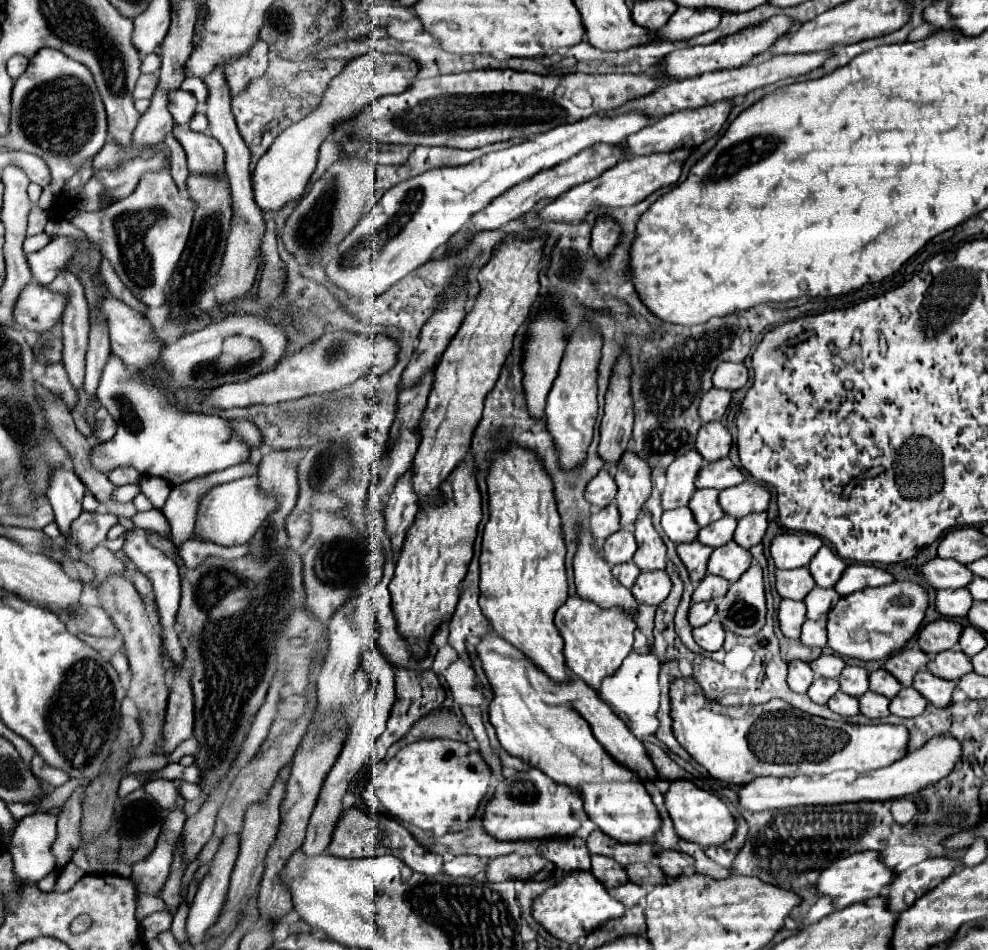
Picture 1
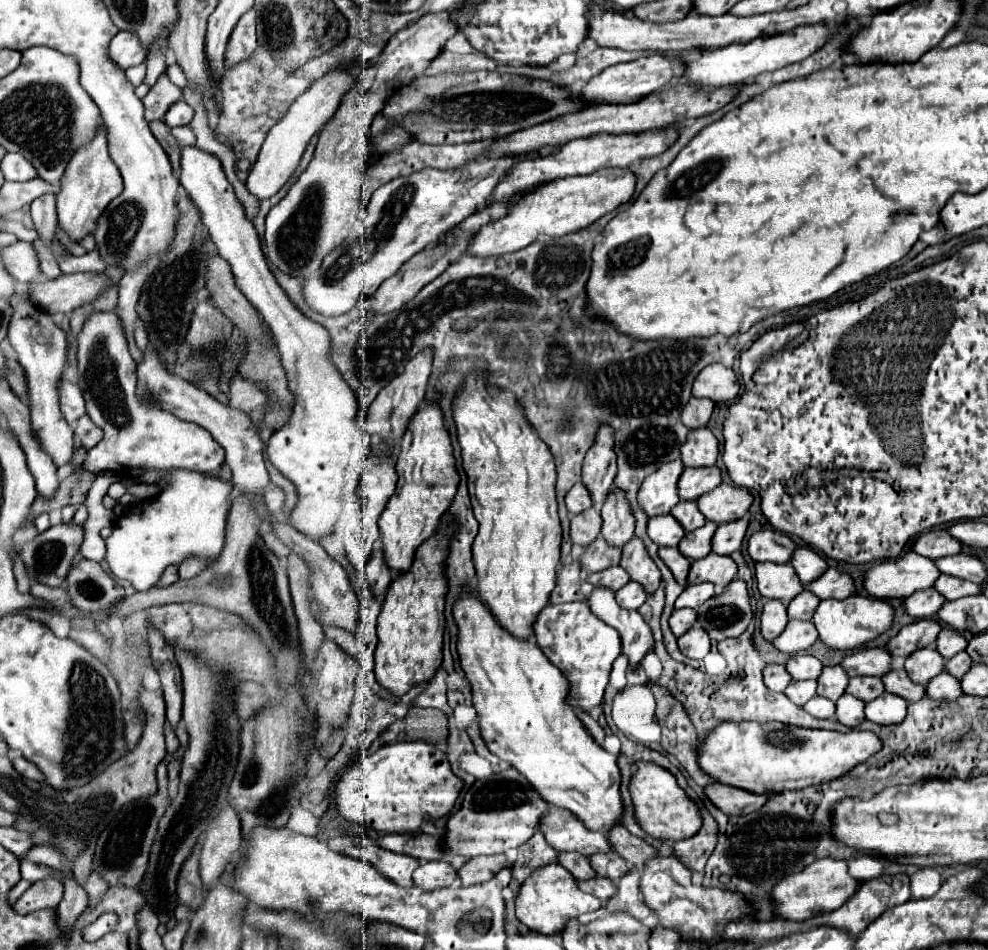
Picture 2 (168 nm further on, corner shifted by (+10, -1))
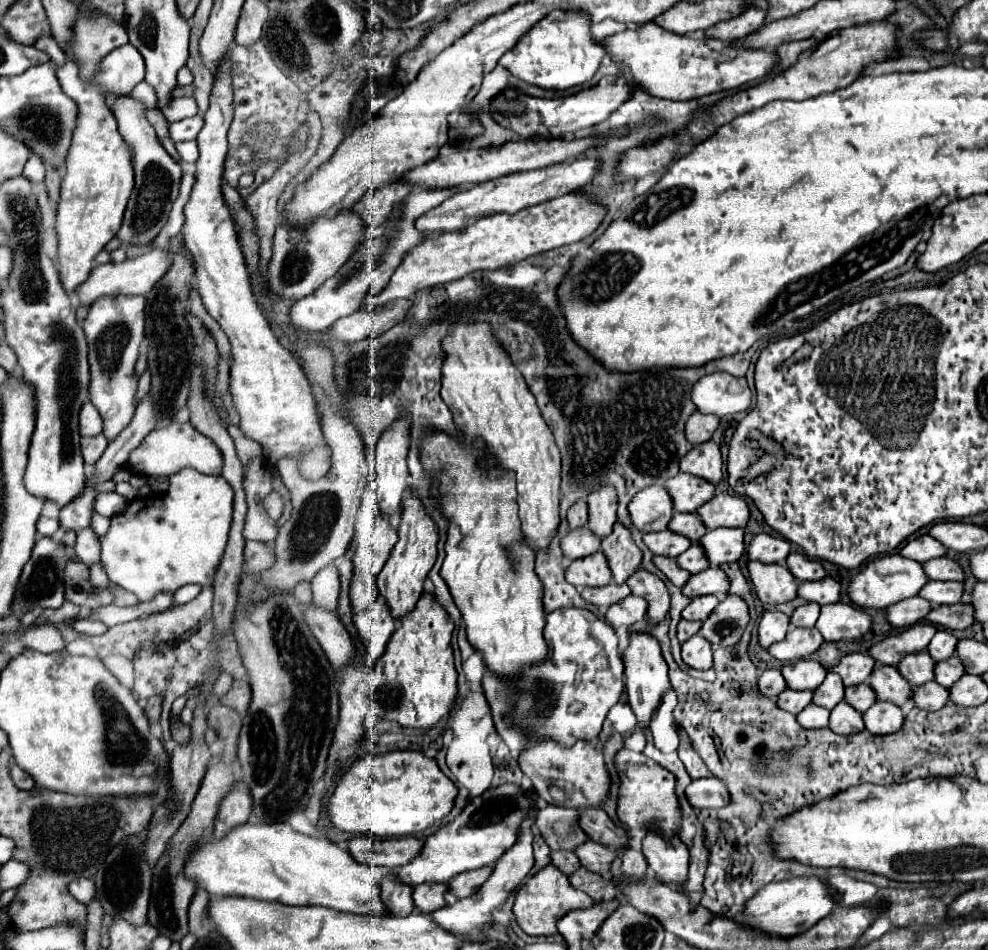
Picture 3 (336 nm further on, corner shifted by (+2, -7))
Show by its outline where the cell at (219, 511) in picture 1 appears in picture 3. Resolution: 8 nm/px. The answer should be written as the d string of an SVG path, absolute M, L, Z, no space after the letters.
M183 469L183 471L179 471L179 473L175 473L175 475L169 477L169 489L167 489L167 493L163 495L163 499L161 499L161 495L153 495L151 499L147 499L147 497L137 497L137 499L133 499L133 501L129 503L129 507L127 507L123 513L117 513L117 515L111 517L111 527L109 527L109 531L107 531L103 537L99 537L99 543L101 543L101 565L103 565L103 569L105 569L105 573L107 573L107 577L109 577L111 583L115 583L115 585L119 585L119 587L123 587L123 589L135 593L141 603L143 603L143 601L151 601L157 593L177 591L179 587L189 585L189 583L211 585L211 583L213 583L213 575L215 575L215 571L217 571L217 567L219 567L219 563L221 563L221 557L223 557L223 553L225 553L225 545L227 545L227 535L229 535L231 519L233 519L233 489L231 489L231 485L229 485L221 475L215 477L215 475L203 475L203 473L193 471L193 469Z

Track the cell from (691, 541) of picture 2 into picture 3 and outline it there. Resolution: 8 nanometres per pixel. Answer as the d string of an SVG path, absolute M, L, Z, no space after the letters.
M693 543L685 553L681 553L681 555L677 557L677 563L679 563L685 571L689 571L691 575L695 575L695 573L699 573L699 571L705 571L705 569L709 567L709 561L705 559L705 551L703 551L697 543Z

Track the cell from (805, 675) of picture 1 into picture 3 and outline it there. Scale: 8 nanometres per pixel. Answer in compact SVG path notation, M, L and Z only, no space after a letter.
M767 669L759 675L757 679L757 689L765 695L765 697L775 697L785 689L785 679L781 675L781 671L777 669Z

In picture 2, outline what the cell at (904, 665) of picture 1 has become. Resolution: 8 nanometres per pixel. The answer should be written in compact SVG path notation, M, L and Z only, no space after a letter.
M863 649L843 659L843 669L849 677L855 675L877 675L883 677L891 671L891 653L887 649Z

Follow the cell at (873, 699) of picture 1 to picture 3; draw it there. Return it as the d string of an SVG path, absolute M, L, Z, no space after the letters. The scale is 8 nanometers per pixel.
M837 703L837 707L831 709L831 717L829 717L829 729L837 731L841 735L849 735L849 733L859 733L865 729L863 725L863 717L859 711L855 711L851 705Z

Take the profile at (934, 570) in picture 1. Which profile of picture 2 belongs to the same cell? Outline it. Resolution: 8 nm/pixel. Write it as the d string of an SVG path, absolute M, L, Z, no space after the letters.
M909 551L899 559L883 561L869 569L865 573L865 589L871 597L909 597L915 591L933 587L939 575L935 561Z

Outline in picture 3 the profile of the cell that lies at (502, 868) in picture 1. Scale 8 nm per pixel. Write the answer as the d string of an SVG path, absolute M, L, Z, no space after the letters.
M481 867L477 871L465 871L465 875L457 875L447 883L449 893L453 893L457 899L469 897L473 895L473 891L477 891L477 887L481 887L481 883L485 883L489 875L491 875L491 867Z

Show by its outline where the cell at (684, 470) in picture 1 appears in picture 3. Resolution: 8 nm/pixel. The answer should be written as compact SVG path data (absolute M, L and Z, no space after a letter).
M651 485L639 491L629 503L631 523L643 531L663 531L673 517L673 501L663 485Z

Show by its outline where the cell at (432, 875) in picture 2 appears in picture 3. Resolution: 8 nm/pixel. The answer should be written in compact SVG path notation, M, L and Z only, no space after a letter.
M421 883L413 887L413 903L421 913L433 913L445 905L443 897L447 893L445 883Z

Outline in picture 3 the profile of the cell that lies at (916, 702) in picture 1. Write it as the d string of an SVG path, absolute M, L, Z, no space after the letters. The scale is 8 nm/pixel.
M885 701L873 703L865 713L863 713L865 729L871 731L873 735L889 735L901 729L905 717L901 707Z

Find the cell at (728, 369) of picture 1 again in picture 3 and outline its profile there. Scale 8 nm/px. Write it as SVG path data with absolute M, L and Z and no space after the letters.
M709 373L693 385L691 399L699 413L711 413L721 419L747 411L751 405L751 391L745 379L737 379L729 373Z

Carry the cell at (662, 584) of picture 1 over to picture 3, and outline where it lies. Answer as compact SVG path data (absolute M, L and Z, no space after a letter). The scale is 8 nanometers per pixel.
M629 595L621 603L611 605L607 609L607 613L605 613L605 619L609 621L609 625L613 629L631 627L633 623L637 623L637 621L641 621L645 617L645 611L647 611L645 599L635 597L635 595Z

